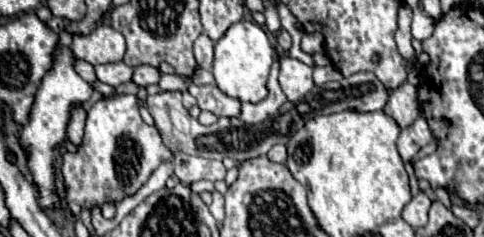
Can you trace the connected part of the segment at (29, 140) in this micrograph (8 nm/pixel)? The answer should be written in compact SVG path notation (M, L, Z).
M58 45L54 65L48 71L48 75L44 77L44 81L36 93L36 101L34 101L34 107L30 113L30 123L24 125L24 131L22 131L22 147L28 149L28 167L34 175L34 183L40 187L38 203L42 205L42 209L60 205L58 197L54 195L54 159L60 155L60 151L54 145L58 145L60 141L66 139L66 123L70 119L70 107L72 107L72 103L86 103L94 91L90 87L90 83L86 83L74 71L72 63L74 63L72 51Z

